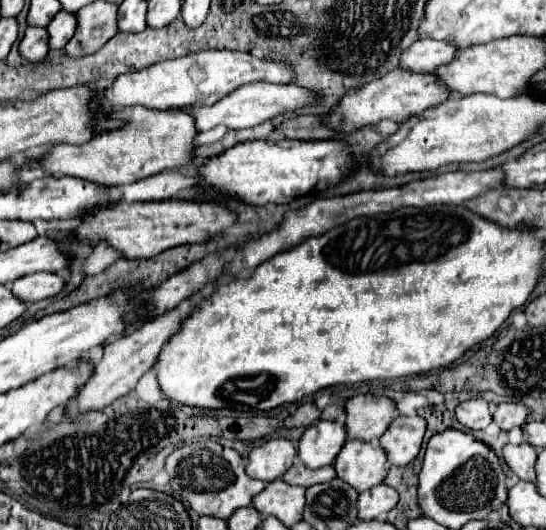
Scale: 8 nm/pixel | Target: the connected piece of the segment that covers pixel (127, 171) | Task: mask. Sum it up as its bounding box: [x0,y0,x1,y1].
[38,106,198,186]

